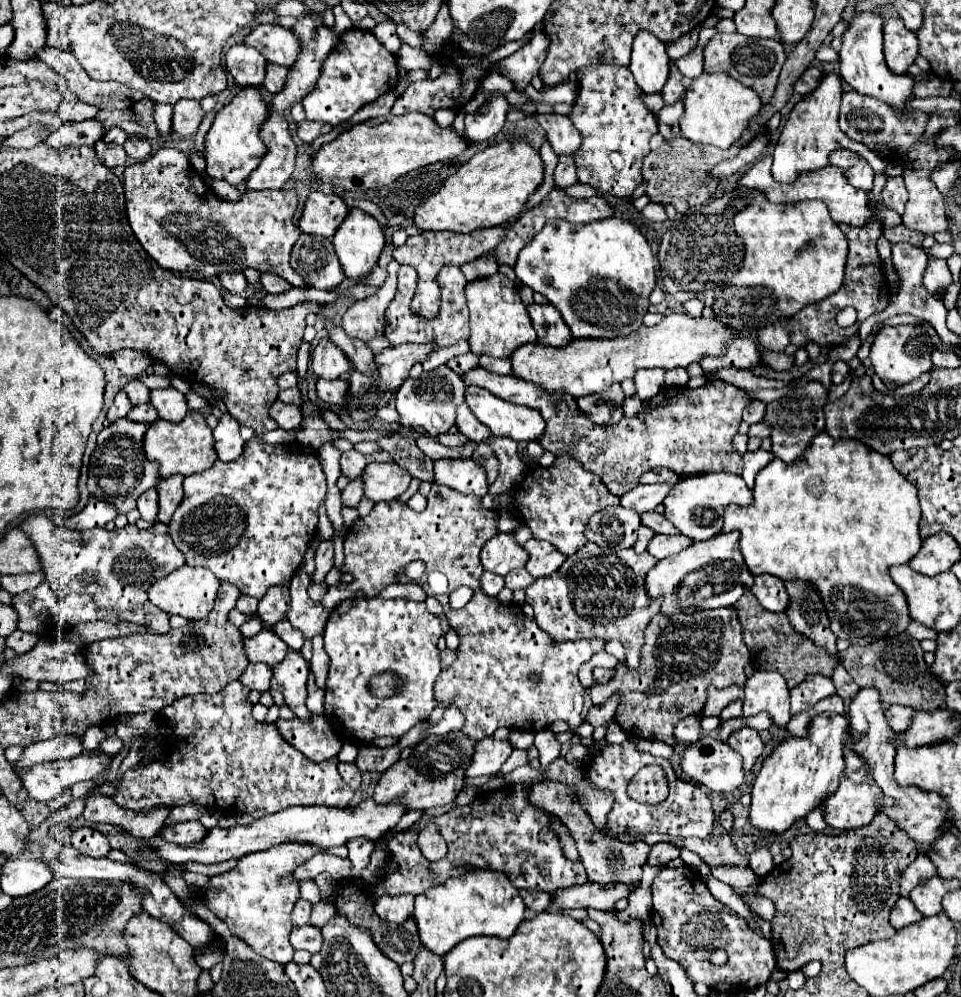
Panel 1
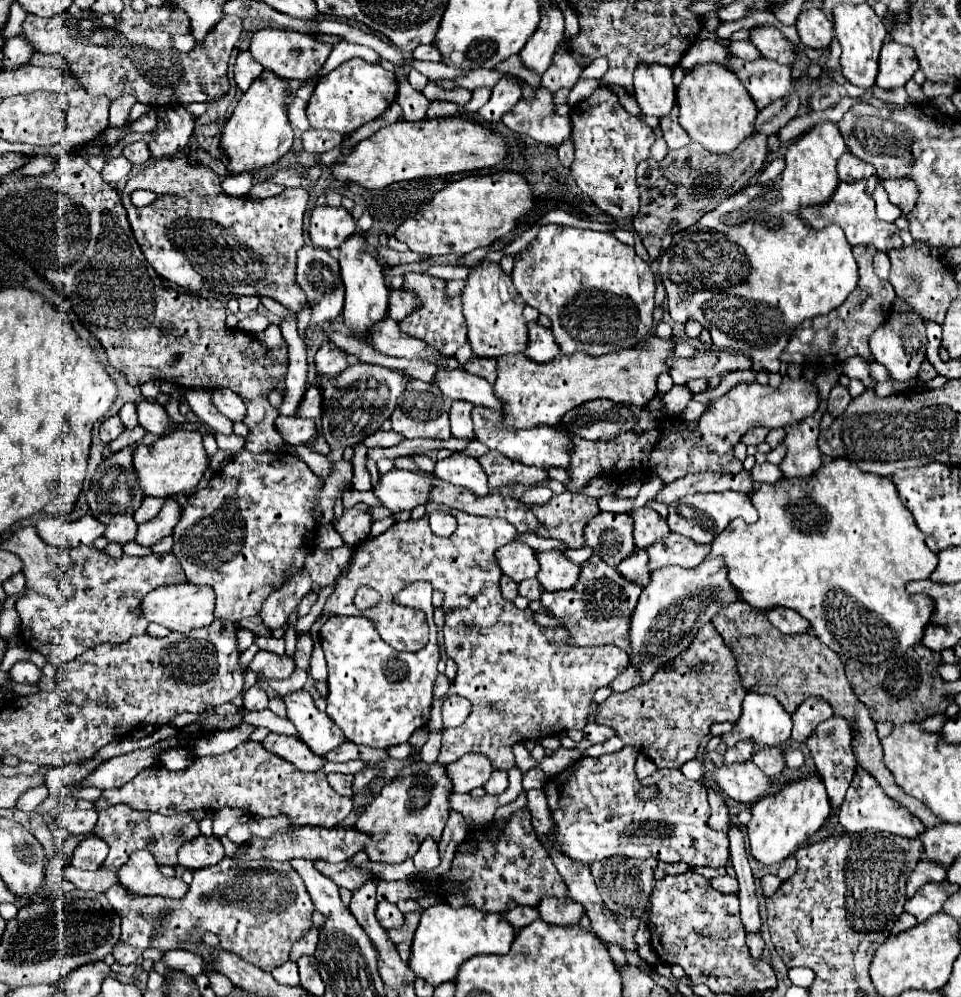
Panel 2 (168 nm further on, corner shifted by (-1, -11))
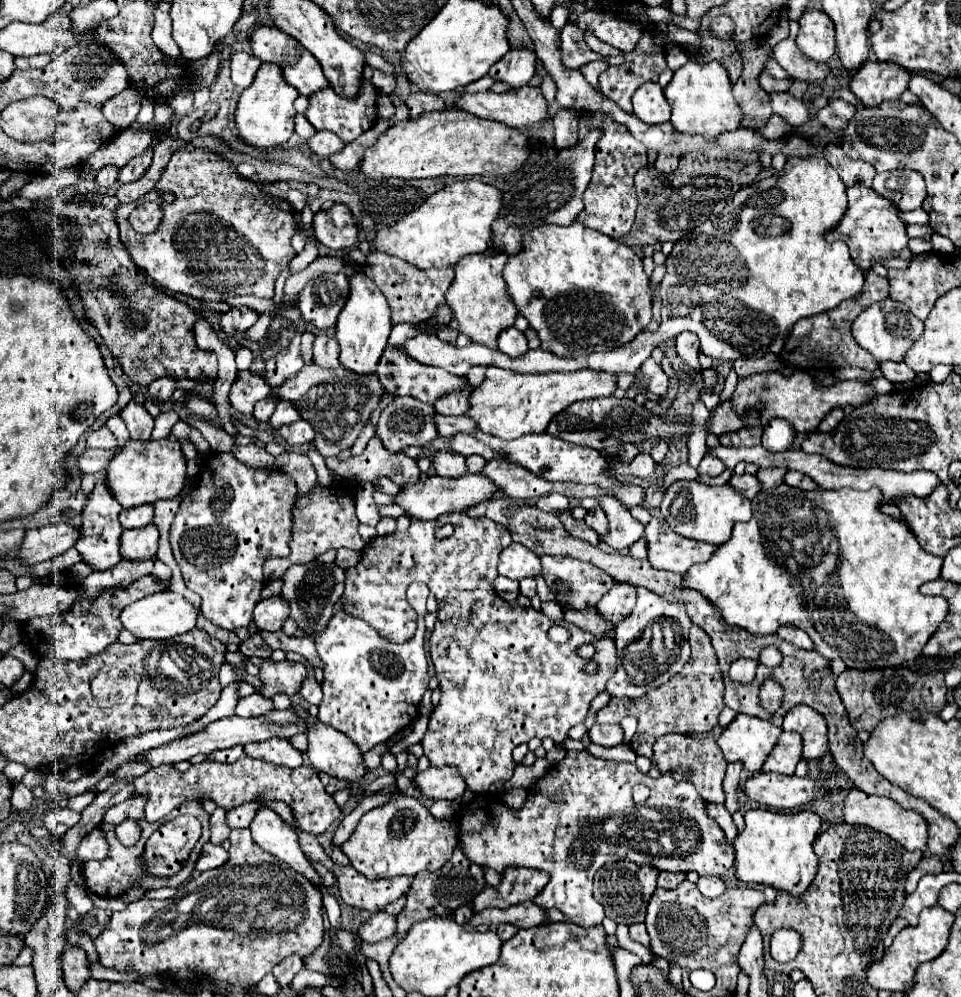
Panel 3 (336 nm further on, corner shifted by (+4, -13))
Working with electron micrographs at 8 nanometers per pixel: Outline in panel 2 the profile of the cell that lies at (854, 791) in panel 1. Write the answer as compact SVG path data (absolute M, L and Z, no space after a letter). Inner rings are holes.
M858 768L854 774L854 780L848 788L844 802L842 802L842 812L838 814L838 818L848 832L884 830L884 832L900 834L906 838L918 838L926 830L926 826L914 814L910 814L902 804L892 802L892 798L888 794L884 794L884 790L878 786L878 782L868 772L864 772L862 768Z

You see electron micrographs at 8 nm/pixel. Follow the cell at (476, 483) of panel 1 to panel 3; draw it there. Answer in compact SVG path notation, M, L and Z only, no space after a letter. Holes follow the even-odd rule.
M439 450L435 452L433 460L431 460L435 472L441 478L459 478L463 474L467 474L467 464L465 464L465 456L451 452L451 450Z

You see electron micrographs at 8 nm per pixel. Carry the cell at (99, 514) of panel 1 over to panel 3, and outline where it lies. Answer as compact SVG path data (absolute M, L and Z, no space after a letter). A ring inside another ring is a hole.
M67 522L27 530L25 540L21 544L21 560L27 564L39 564L51 560L63 554L65 550L73 548L79 538L81 530Z

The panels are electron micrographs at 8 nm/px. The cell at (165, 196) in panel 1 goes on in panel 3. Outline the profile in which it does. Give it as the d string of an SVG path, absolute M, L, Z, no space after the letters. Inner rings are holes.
M201 148L175 150L155 190L131 204L121 204L115 216L121 242L133 262L161 288L193 298L207 298L207 294L219 294L219 300L247 294L273 298L277 276L297 254L291 246L291 238L297 234L291 204L263 194L257 184L241 178L229 162ZM161 190L173 192L177 196L175 202L165 204L159 198ZM145 202L163 204L161 226L169 230L155 230L151 234L133 232L127 222L129 212Z

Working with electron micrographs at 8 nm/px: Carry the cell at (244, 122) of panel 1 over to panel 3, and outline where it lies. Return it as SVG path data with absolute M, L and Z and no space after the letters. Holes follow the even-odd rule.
M261 64L257 70L257 76L249 88L243 90L237 110L235 110L235 128L237 136L255 148L275 148L285 144L291 134L293 134L293 118L295 118L295 108L293 100L299 96L299 92L285 84L281 80L281 68L275 64Z

